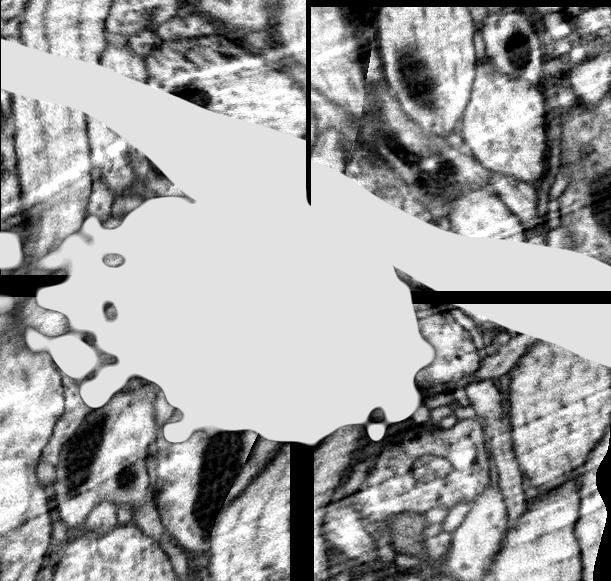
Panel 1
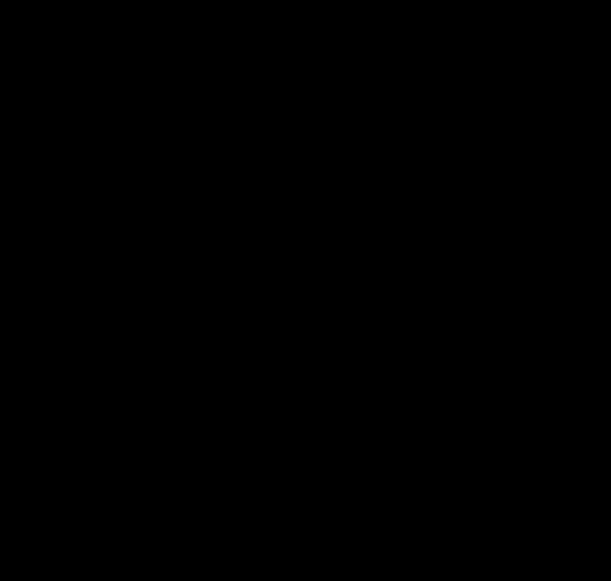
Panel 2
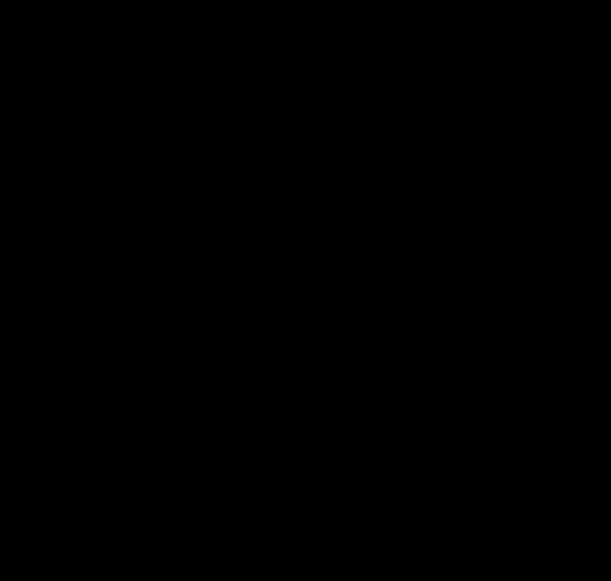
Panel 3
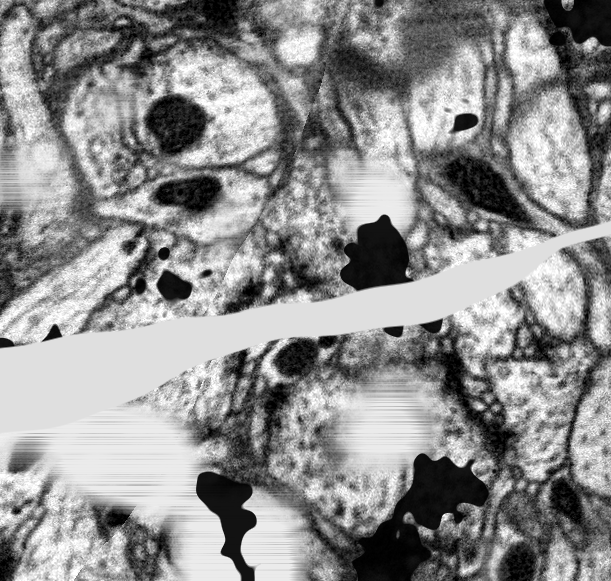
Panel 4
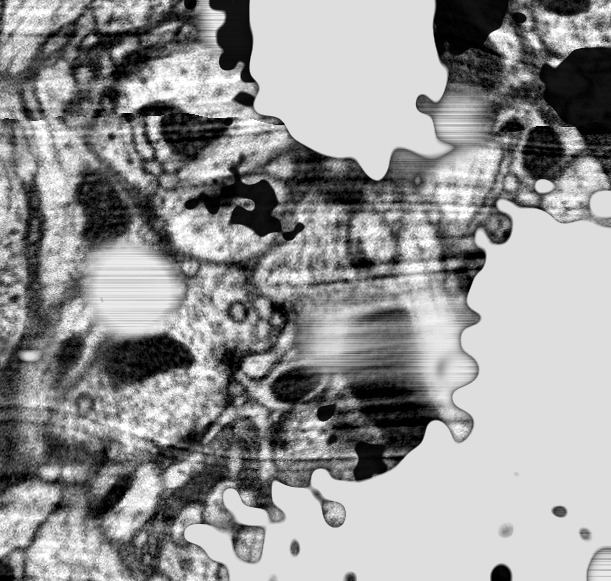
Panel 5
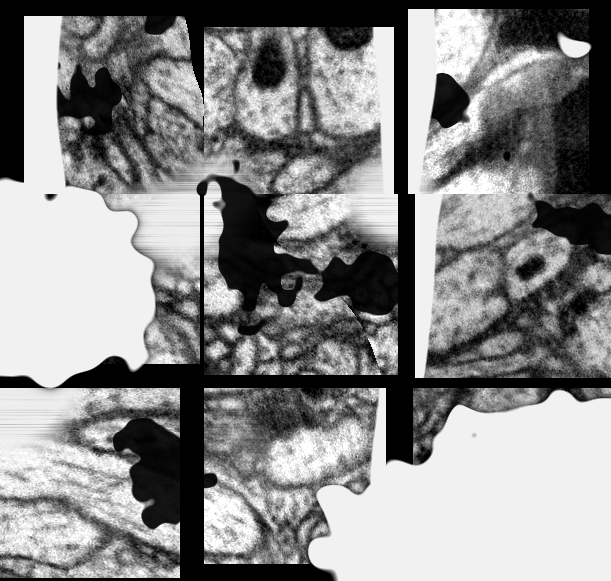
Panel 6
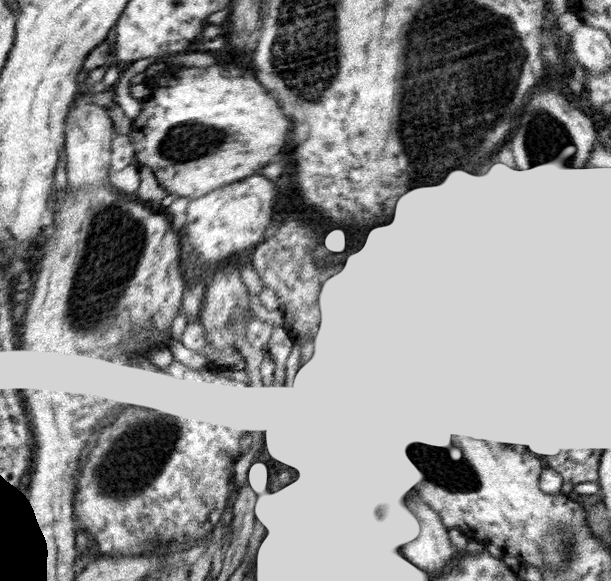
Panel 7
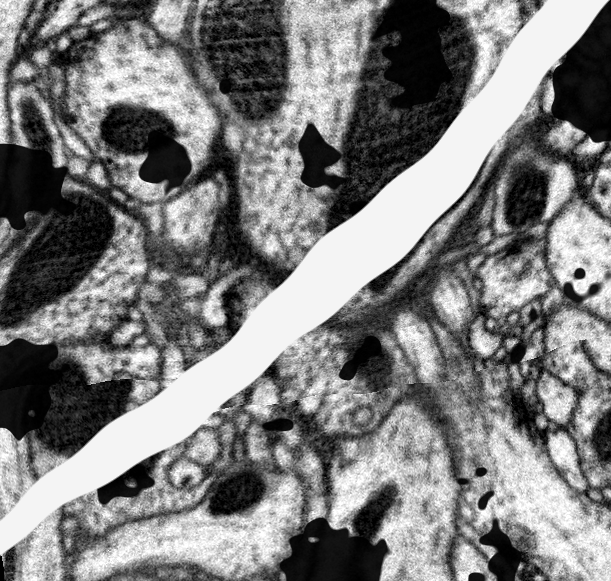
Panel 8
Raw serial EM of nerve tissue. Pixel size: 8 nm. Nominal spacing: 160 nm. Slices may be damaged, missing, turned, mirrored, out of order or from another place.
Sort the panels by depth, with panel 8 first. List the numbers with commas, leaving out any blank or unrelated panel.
8, 7, 5, 4, 6, 1

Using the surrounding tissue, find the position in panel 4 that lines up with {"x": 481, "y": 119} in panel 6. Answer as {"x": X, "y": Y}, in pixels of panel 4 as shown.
{"x": 316, "y": 52}

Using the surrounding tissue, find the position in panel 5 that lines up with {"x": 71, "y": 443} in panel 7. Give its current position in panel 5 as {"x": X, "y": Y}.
{"x": 59, "y": 340}

